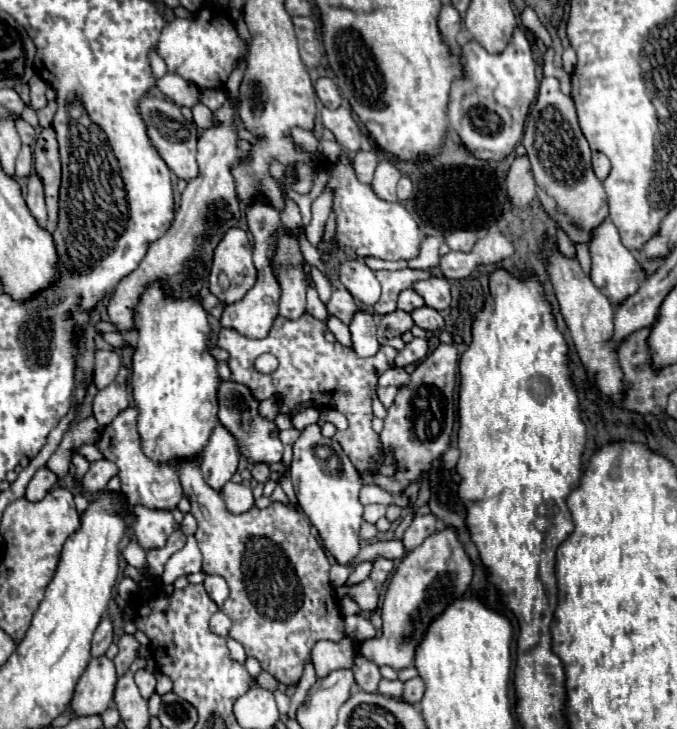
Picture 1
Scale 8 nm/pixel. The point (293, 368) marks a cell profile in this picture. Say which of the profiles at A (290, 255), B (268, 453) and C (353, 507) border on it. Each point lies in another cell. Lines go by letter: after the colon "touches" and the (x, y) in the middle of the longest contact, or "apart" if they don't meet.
A: touches (291, 319)
B: touches (248, 388)
C: touches (346, 453)

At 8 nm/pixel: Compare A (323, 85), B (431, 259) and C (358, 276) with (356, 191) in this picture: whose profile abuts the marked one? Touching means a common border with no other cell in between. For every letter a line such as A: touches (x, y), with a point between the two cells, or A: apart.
A: apart
B: touches (419, 250)
C: touches (356, 257)

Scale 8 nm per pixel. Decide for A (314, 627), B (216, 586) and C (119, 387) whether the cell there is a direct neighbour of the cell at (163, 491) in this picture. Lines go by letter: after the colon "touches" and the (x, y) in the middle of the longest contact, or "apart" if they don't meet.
A: touches (179, 479)
B: apart
C: touches (115, 417)

